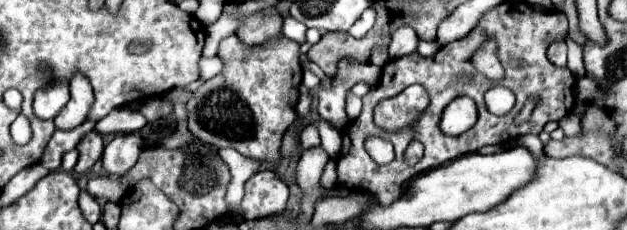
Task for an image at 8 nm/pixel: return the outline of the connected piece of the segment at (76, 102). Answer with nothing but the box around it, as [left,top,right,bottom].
[55,74,93,130]

